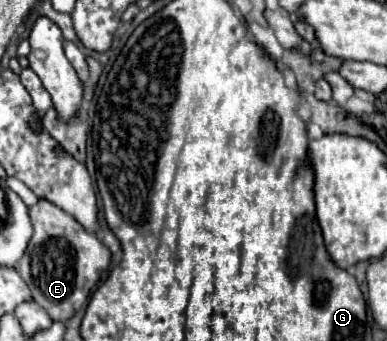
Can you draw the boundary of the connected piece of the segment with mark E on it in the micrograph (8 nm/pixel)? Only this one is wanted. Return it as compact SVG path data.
M46 199L28 207L28 215L34 235L16 269L30 287L32 299L46 309L52 321L68 321L88 301L92 289L108 269L110 249L94 233L88 233L72 215Z

